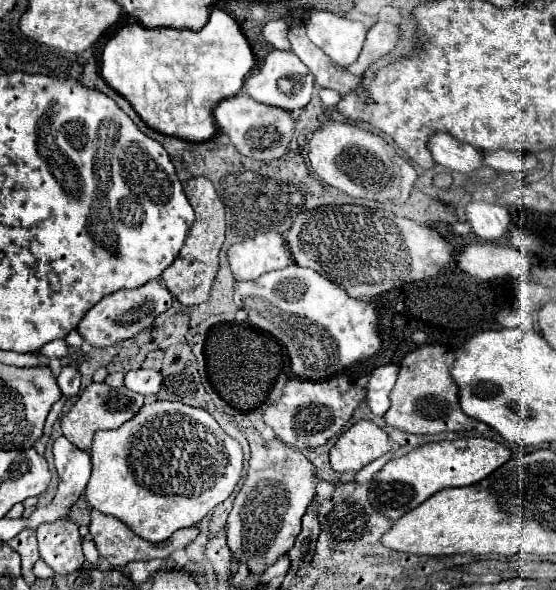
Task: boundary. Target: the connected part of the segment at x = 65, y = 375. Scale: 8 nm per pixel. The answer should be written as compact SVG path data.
M67 365L61 369L61 375L59 375L59 387L63 391L63 395L67 397L73 397L79 393L79 387L81 387L81 373L75 365Z

